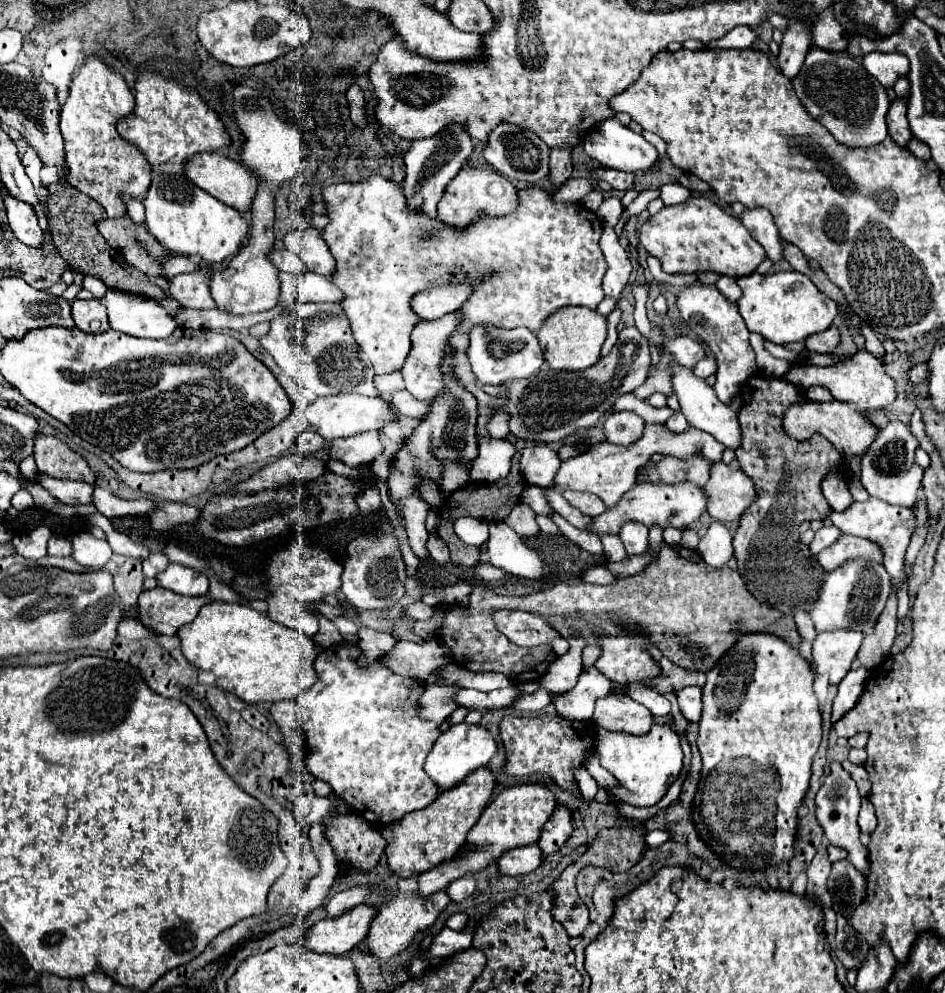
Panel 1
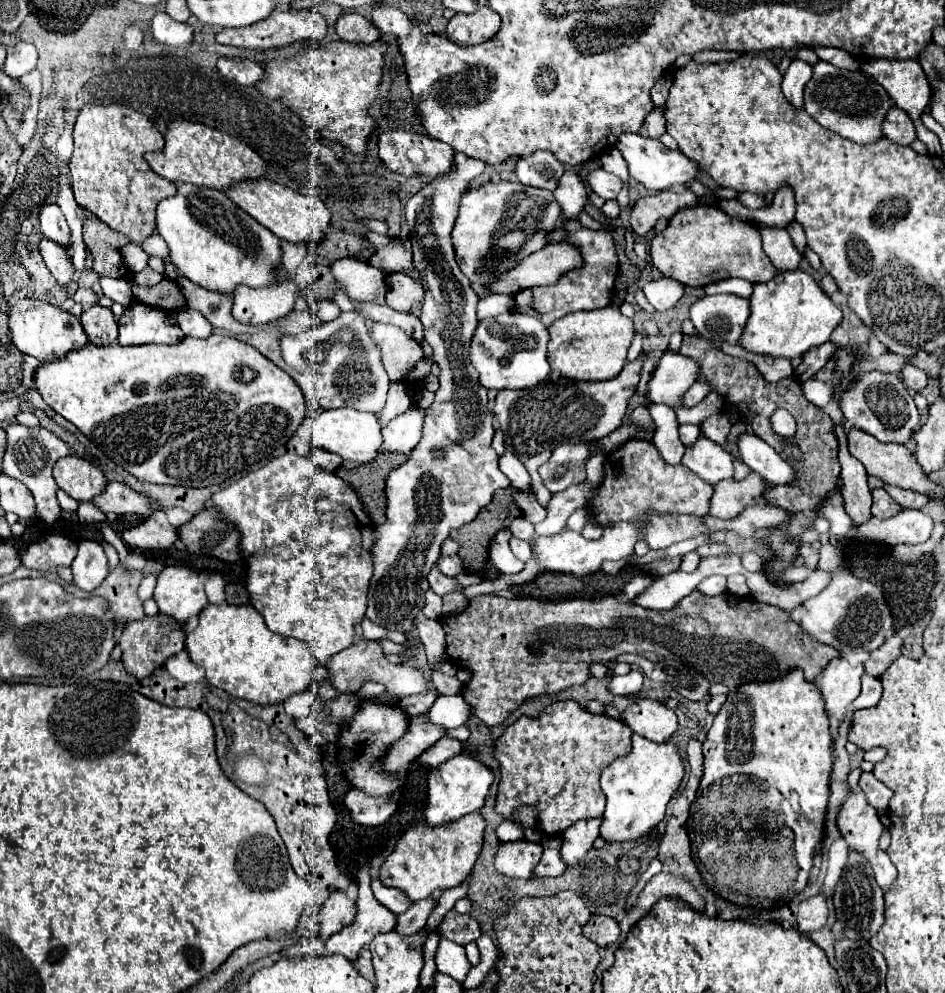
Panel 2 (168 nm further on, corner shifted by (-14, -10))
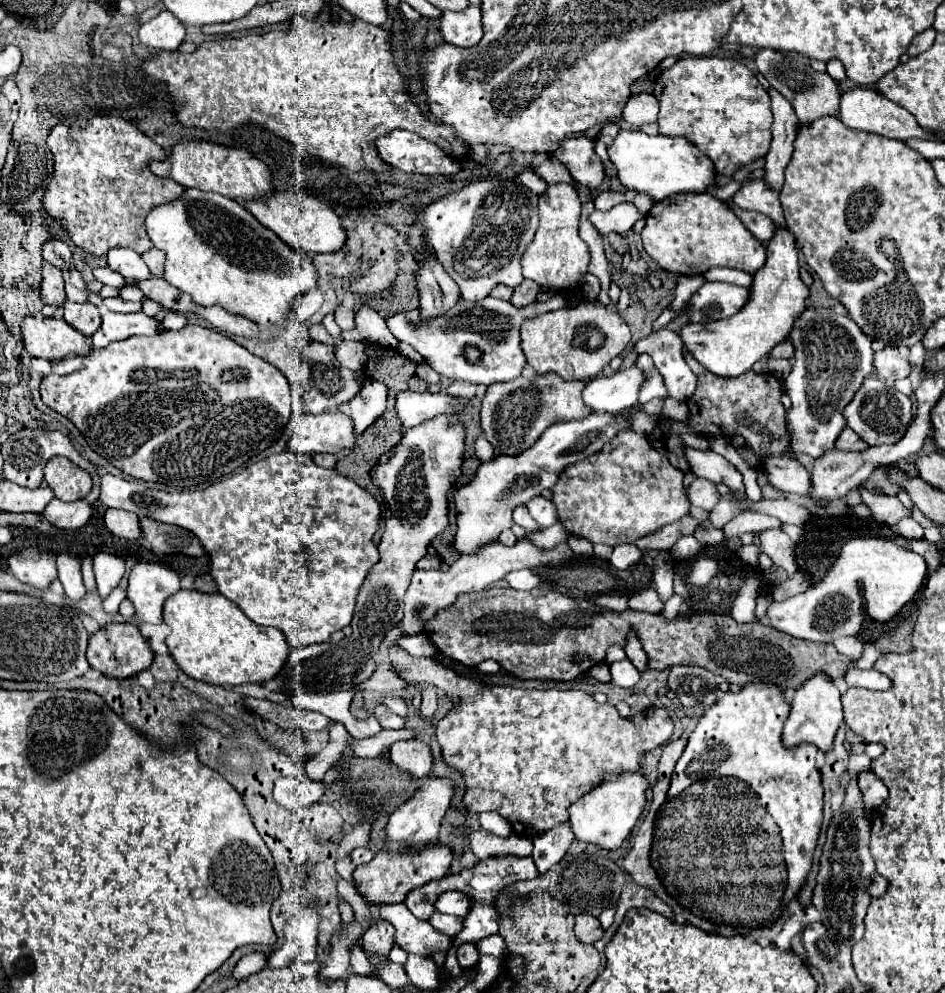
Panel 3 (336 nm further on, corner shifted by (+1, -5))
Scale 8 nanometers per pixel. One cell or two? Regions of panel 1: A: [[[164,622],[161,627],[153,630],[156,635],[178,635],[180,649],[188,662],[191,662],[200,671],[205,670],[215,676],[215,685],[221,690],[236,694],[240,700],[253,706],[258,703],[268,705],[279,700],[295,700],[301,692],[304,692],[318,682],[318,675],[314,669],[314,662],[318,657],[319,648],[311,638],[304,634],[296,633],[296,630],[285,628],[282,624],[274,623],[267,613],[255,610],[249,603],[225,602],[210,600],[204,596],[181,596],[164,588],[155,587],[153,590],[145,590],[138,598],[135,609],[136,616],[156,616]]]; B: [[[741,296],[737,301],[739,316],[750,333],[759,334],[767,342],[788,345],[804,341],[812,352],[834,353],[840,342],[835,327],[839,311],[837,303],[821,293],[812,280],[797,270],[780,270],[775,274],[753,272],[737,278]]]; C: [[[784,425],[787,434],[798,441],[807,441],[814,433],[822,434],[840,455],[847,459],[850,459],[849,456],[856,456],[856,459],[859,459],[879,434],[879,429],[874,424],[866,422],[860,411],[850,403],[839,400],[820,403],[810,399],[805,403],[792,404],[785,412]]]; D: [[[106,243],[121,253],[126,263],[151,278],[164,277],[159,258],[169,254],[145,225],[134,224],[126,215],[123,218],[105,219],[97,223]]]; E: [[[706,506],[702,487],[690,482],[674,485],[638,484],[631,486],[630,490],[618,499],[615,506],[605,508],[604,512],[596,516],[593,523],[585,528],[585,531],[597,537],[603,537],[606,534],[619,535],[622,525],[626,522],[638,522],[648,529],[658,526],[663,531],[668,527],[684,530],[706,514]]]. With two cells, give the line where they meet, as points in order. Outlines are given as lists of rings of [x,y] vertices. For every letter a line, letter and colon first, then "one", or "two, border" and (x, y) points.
A: two, border (210, 600), (190, 621), (185, 623), (176, 632), (177, 634)
B: two, border (833, 325), (820, 332), (811, 334), (804, 341)
C: one
D: one
E: one

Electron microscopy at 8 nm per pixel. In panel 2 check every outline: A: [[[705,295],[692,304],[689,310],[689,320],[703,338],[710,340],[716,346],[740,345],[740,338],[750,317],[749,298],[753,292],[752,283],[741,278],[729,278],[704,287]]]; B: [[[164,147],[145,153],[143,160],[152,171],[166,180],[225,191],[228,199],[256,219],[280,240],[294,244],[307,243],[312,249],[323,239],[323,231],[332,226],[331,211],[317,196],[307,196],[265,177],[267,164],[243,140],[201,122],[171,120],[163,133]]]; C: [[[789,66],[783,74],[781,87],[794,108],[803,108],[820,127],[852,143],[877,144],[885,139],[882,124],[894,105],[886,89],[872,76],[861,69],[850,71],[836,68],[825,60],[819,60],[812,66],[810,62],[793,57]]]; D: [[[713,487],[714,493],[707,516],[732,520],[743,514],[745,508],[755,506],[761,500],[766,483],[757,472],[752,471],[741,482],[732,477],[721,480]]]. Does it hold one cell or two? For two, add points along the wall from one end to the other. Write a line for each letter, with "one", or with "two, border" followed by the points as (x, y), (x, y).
A: two, border (705, 295), (734, 293), (748, 299)
B: two, border (264, 177), (240, 179), (224, 190)
C: two, border (813, 66), (811, 77), (803, 88), (803, 107)
D: one

